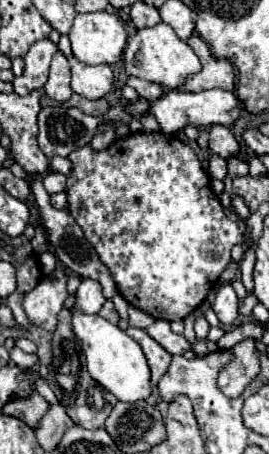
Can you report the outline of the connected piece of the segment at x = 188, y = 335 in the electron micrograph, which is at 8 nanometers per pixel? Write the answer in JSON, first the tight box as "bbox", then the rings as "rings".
{"bbox":[185,309,201,345],"rings":[[[197,309],[195,313],[191,313],[187,319],[185,319],[185,339],[191,343],[191,345],[195,345],[197,343],[197,337],[195,337],[195,331],[193,331],[193,321],[197,319],[201,315],[201,309]]]}

